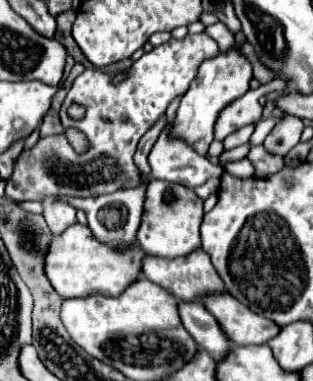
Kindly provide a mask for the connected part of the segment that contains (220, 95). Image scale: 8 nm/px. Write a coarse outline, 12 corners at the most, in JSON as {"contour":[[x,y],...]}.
{"contour":[[239,48],[207,58],[181,96],[175,136],[201,156],[217,114],[249,90]]}

